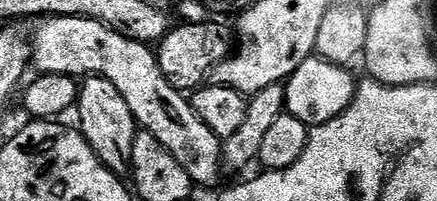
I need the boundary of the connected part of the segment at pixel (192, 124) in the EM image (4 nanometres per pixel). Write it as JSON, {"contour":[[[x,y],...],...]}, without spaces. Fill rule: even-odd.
{"contour":[[[45,16],[39,21],[40,24],[33,32],[30,32],[30,43],[32,53],[31,63],[35,71],[40,74],[62,74],[73,78],[85,76],[104,76],[112,83],[114,90],[126,98],[126,106],[130,106],[130,114],[135,118],[137,125],[143,131],[154,134],[154,138],[174,158],[182,170],[186,170],[188,177],[192,179],[193,185],[212,184],[220,176],[222,169],[222,140],[215,136],[202,122],[202,118],[196,116],[191,103],[186,99],[185,93],[177,92],[166,82],[166,78],[158,71],[155,51],[149,45],[122,38],[122,34],[114,34],[110,26],[102,22],[94,22],[90,18],[81,16]]]}

